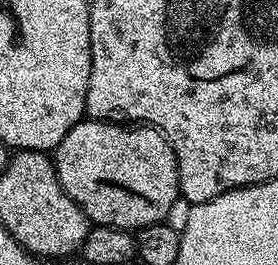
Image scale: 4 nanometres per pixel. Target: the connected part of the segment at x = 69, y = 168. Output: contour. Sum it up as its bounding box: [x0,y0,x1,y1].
[52,120,180,232]

